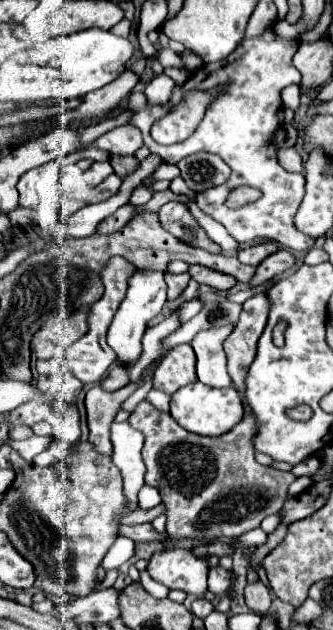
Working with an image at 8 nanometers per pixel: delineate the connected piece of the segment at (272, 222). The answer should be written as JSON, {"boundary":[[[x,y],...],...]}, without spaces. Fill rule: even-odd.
{"boundary":[[[277,20],[265,28],[255,38],[247,38],[239,44],[239,48],[233,52],[233,56],[213,62],[213,64],[203,64],[199,70],[195,70],[187,82],[177,84],[171,94],[171,102],[177,102],[187,90],[191,88],[213,88],[219,82],[229,82],[229,90],[219,96],[209,112],[205,112],[205,120],[201,120],[197,132],[189,136],[189,140],[173,146],[159,146],[157,142],[151,140],[149,128],[153,126],[155,120],[159,120],[165,114],[165,104],[151,104],[145,96],[145,92],[131,92],[127,98],[127,108],[133,112],[129,124],[141,130],[145,146],[151,150],[151,154],[157,154],[163,158],[167,164],[177,164],[181,158],[195,154],[195,152],[211,152],[221,156],[229,166],[231,166],[231,178],[217,188],[209,188],[207,192],[197,194],[197,206],[221,222],[229,234],[245,244],[251,240],[275,240],[279,246],[289,248],[289,250],[311,250],[315,246],[315,238],[303,234],[295,226],[295,214],[297,208],[303,200],[303,188],[305,188],[305,178],[303,174],[293,174],[281,168],[277,162],[277,146],[275,146],[275,136],[279,130],[279,118],[277,112],[283,106],[281,102],[281,90],[289,84],[299,84],[301,74],[293,66],[291,58],[299,48],[299,42],[295,38],[283,38],[279,36],[273,26]],[[239,186],[253,186],[261,190],[261,198],[239,206],[239,208],[229,208],[225,202],[231,194],[231,190]]]}

